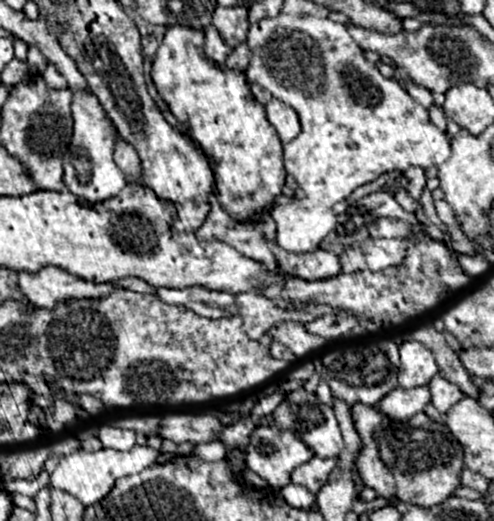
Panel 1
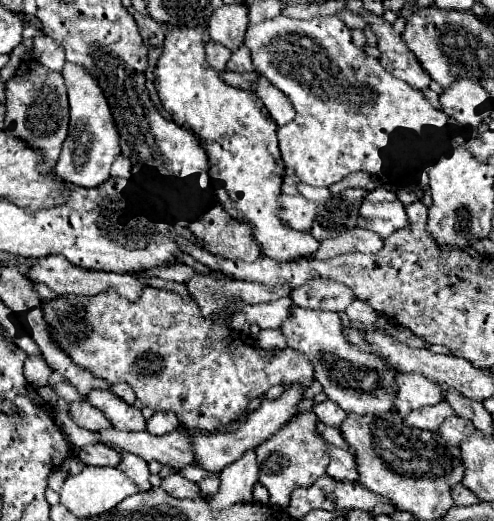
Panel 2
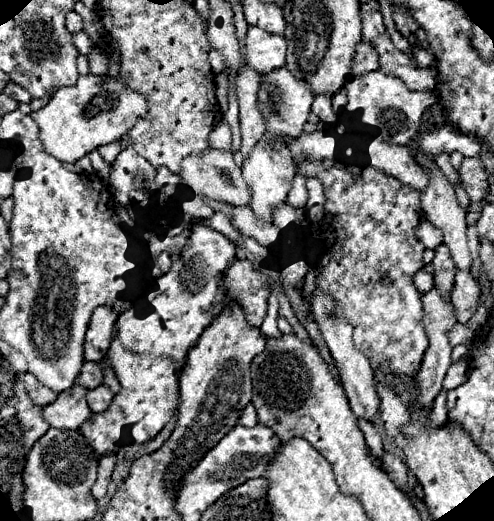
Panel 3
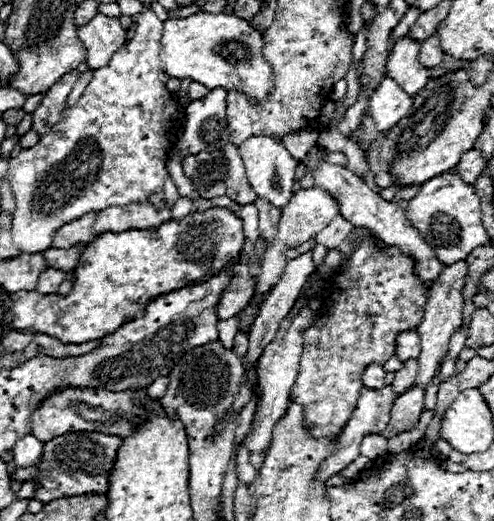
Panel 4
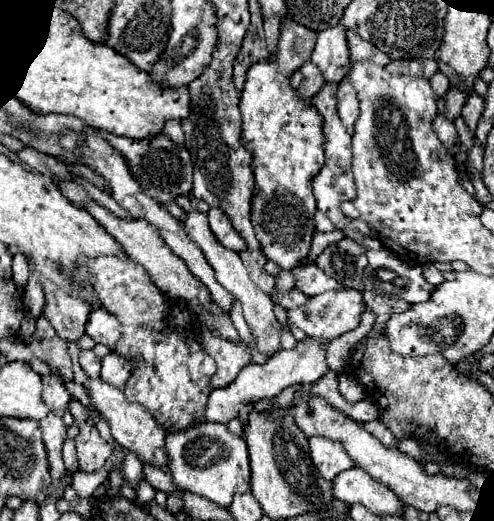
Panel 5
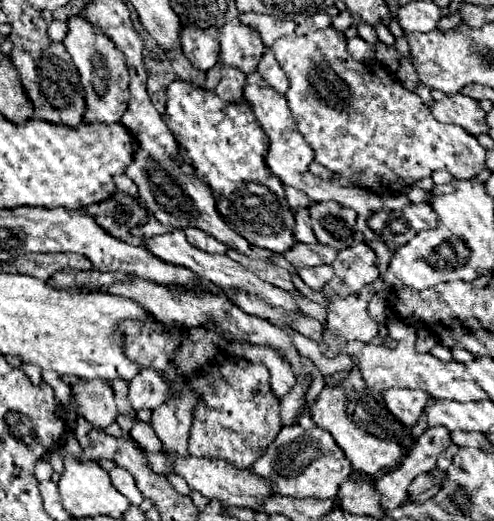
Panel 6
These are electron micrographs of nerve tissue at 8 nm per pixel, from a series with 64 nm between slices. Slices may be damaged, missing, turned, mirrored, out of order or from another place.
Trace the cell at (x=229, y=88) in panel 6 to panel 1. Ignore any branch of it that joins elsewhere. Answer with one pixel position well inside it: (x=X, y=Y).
(x=215, y=48)

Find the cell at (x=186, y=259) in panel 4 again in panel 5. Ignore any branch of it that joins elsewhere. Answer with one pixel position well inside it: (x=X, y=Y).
(x=282, y=130)

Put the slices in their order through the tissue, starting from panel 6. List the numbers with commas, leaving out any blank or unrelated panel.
6, 5, 4, 3, 2, 1

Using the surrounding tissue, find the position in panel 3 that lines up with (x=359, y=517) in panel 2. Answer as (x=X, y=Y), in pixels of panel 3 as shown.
(x=392, y=21)

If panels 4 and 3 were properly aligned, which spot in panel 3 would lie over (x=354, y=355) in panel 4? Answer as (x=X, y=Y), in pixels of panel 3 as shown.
(x=389, y=273)

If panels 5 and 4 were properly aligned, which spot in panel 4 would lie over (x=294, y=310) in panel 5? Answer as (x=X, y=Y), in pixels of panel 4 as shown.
(x=274, y=196)

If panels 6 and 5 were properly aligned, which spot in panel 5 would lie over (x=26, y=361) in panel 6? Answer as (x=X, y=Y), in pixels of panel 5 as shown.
(x=16, y=254)

